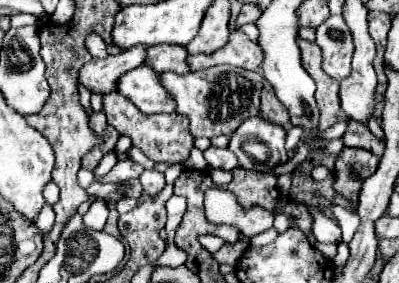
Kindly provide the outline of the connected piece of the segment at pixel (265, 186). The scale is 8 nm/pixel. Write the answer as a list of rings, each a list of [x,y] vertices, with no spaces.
[[[270,175],[268,179],[258,177],[258,179],[232,179],[232,183],[226,187],[232,191],[238,199],[238,203],[248,209],[248,207],[264,207],[272,211],[280,199],[280,191],[276,185],[276,177]]]

